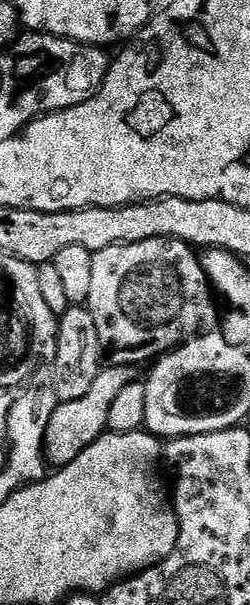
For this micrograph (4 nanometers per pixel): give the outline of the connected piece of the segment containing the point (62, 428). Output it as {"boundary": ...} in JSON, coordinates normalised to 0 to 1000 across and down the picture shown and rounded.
{"boundary":[[[424,602],[380,620],[364,633],[364,646],[332,653],[332,660],[284,660],[228,668],[204,686],[204,699],[188,699],[180,714],[180,759],[200,770],[240,772],[268,765],[300,765],[348,739],[364,739],[436,709],[444,666],[476,655],[492,640],[536,635],[552,628],[552,612],[528,603]]]}

